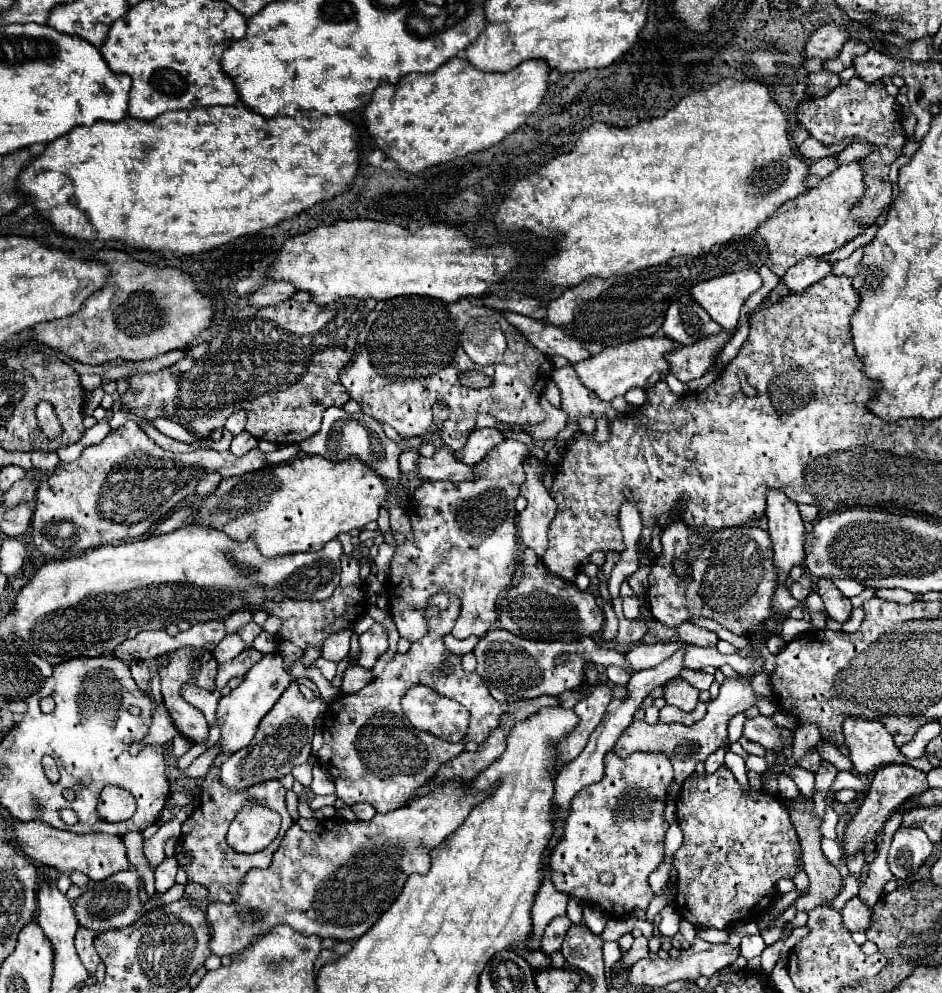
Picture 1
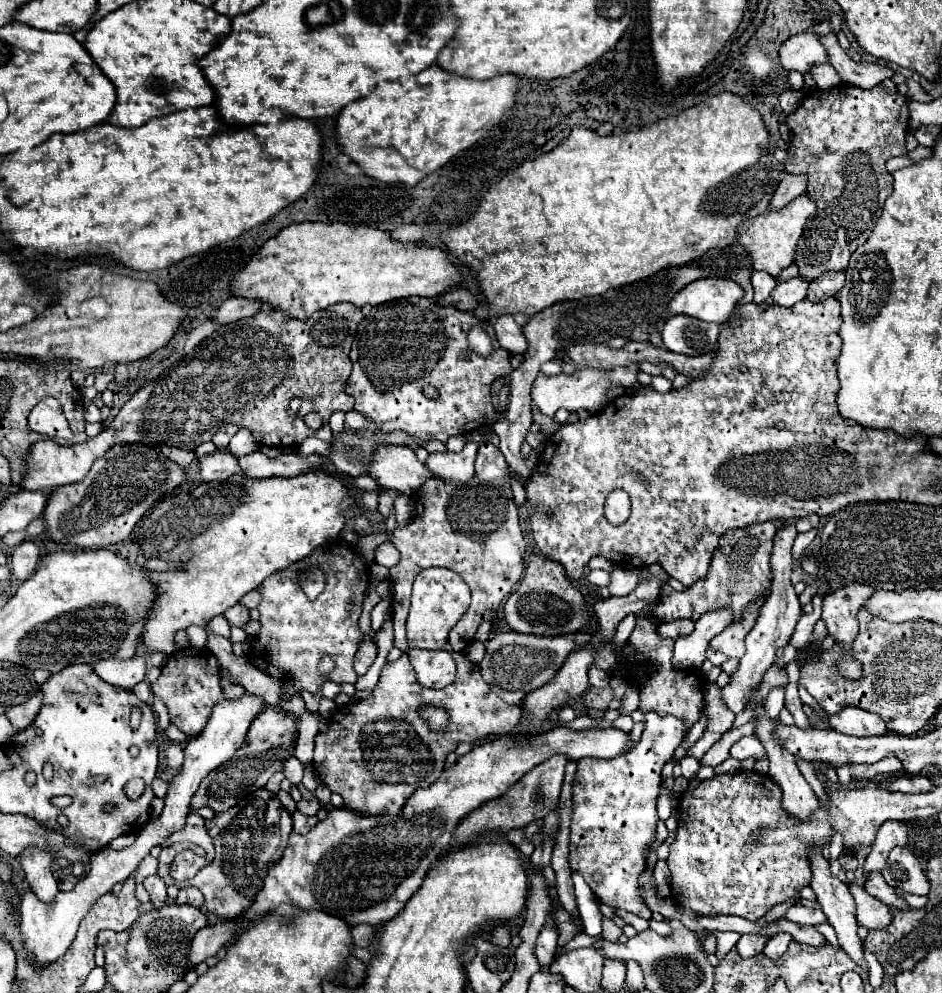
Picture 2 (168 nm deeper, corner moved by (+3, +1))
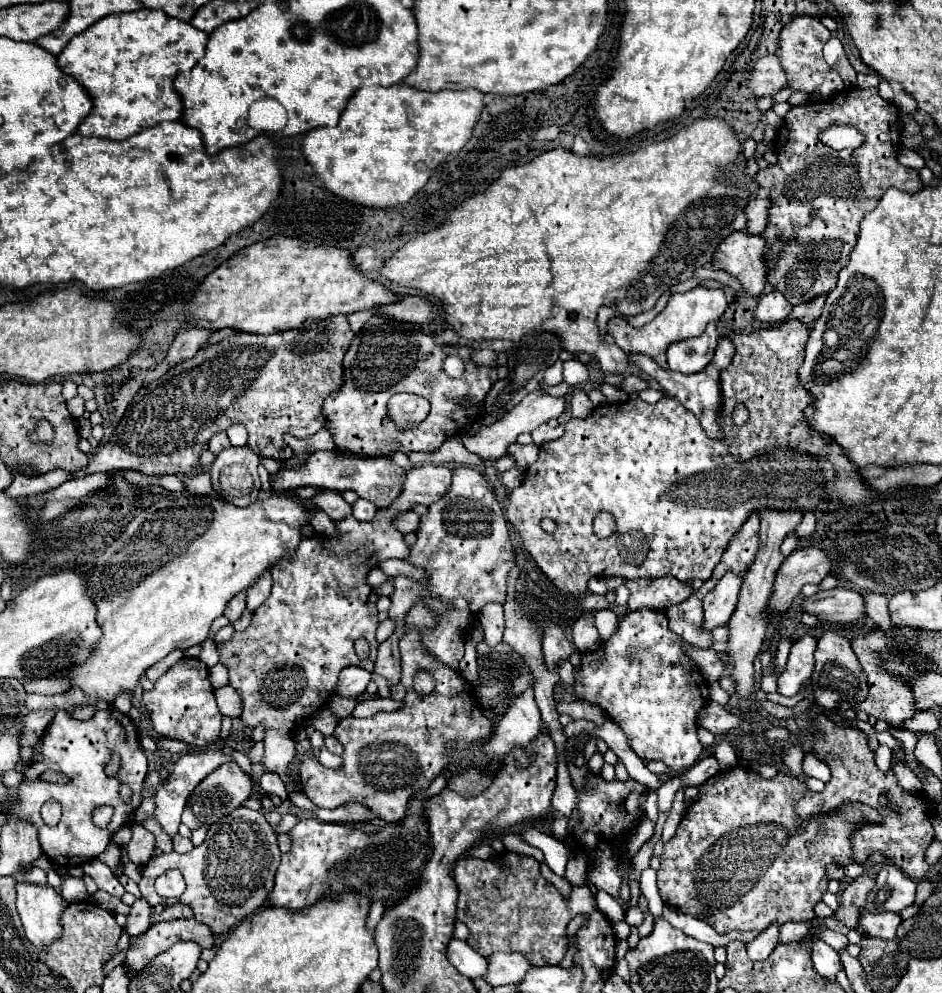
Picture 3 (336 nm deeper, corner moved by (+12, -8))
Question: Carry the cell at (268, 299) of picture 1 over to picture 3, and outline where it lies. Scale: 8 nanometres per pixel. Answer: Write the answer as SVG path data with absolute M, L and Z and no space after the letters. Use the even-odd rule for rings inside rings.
M190 328L180 332L172 342L172 346L168 348L168 354L166 354L168 366L178 366L180 362L190 360L210 336L212 336L210 330L200 330L200 328Z

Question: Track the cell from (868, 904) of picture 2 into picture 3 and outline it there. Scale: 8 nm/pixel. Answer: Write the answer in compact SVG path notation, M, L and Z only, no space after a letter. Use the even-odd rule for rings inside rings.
M860 912L860 924L866 930L866 936L878 936L884 940L892 940L896 936L896 928L900 926L902 918L900 914L870 914L870 912Z

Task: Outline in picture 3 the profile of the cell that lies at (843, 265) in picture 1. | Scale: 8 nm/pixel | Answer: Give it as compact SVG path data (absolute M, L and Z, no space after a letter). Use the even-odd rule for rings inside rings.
M820 296L820 298L814 298L812 302L806 302L806 304L798 304L798 306L794 306L792 312L788 314L788 320L798 320L798 322L810 326L810 324L818 318L818 314L822 312L822 308L824 308L824 300L826 300L826 298Z

